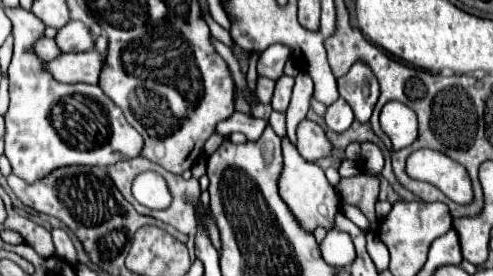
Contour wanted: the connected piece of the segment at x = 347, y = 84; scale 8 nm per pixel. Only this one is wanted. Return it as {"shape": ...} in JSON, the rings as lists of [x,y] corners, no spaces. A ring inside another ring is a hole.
{"shape":[[[355,63],[351,71],[337,79],[339,95],[349,103],[359,123],[367,123],[379,97],[379,83],[365,63]]]}

